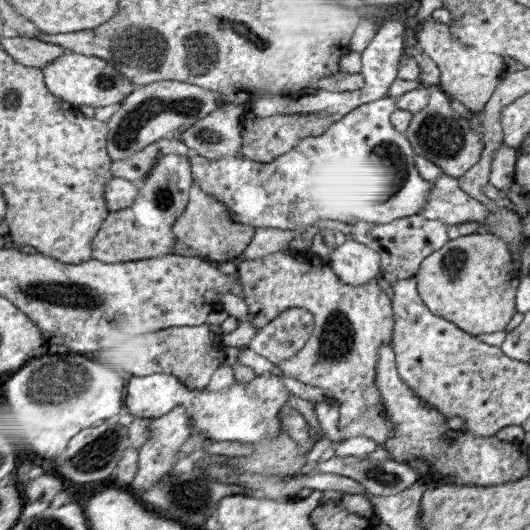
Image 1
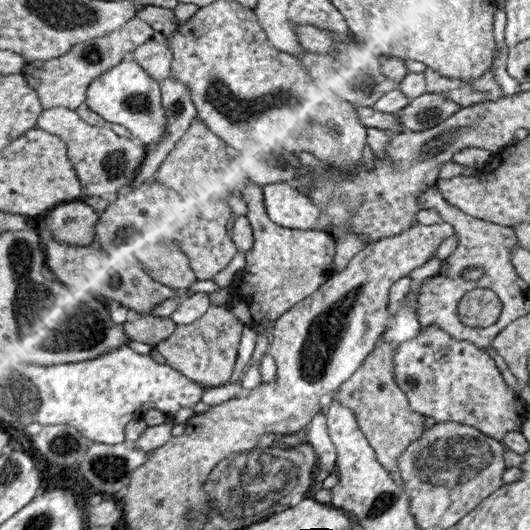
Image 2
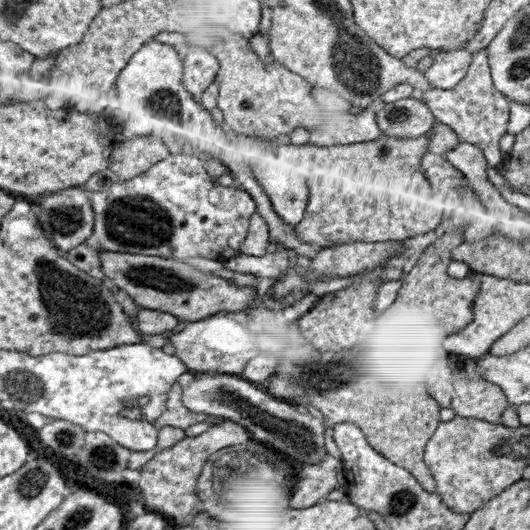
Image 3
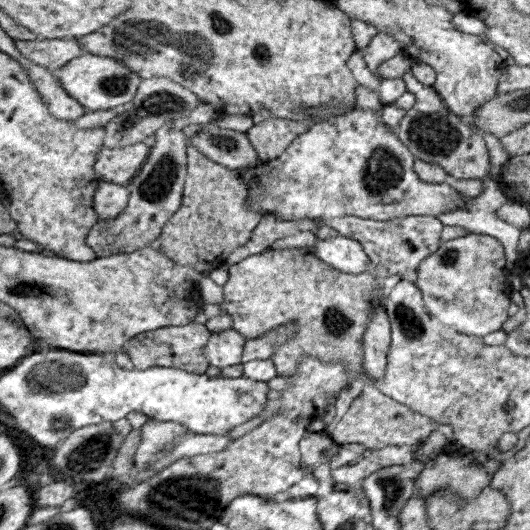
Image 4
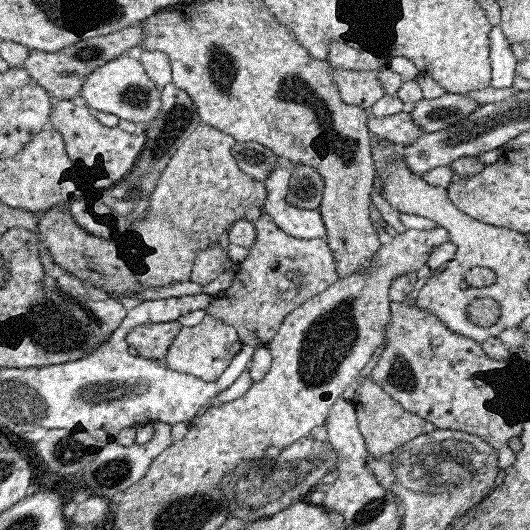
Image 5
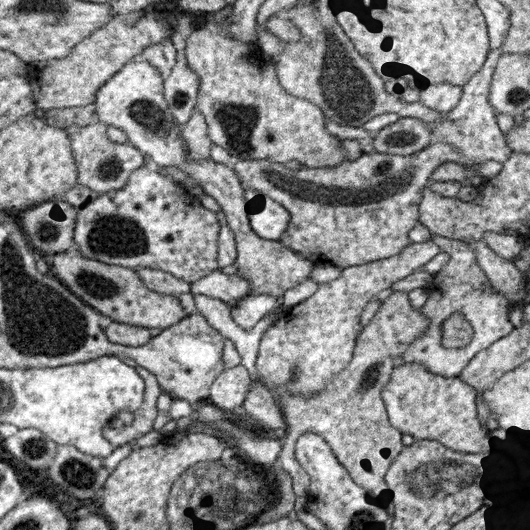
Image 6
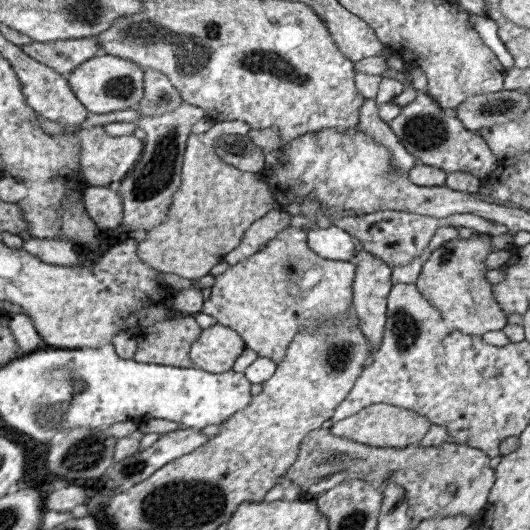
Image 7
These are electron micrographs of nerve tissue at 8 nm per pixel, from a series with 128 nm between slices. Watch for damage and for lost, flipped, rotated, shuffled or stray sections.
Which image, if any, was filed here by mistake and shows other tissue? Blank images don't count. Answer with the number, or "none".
none

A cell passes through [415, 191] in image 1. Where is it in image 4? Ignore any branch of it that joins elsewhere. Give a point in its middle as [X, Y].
[348, 166]

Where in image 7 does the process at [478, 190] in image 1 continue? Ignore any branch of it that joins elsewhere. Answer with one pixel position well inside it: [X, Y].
[517, 79]

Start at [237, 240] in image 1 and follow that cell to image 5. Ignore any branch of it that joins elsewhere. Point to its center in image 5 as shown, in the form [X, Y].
[201, 193]

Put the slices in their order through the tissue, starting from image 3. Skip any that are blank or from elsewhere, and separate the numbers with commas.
3, 6, 2, 5, 7, 4, 1

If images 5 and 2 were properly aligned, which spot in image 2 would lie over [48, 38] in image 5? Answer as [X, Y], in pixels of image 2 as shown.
[44, 42]

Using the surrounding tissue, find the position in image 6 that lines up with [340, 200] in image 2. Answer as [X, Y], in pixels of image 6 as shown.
[328, 217]

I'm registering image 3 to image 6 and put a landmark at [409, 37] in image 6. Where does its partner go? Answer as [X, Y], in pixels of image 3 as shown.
[419, 12]

